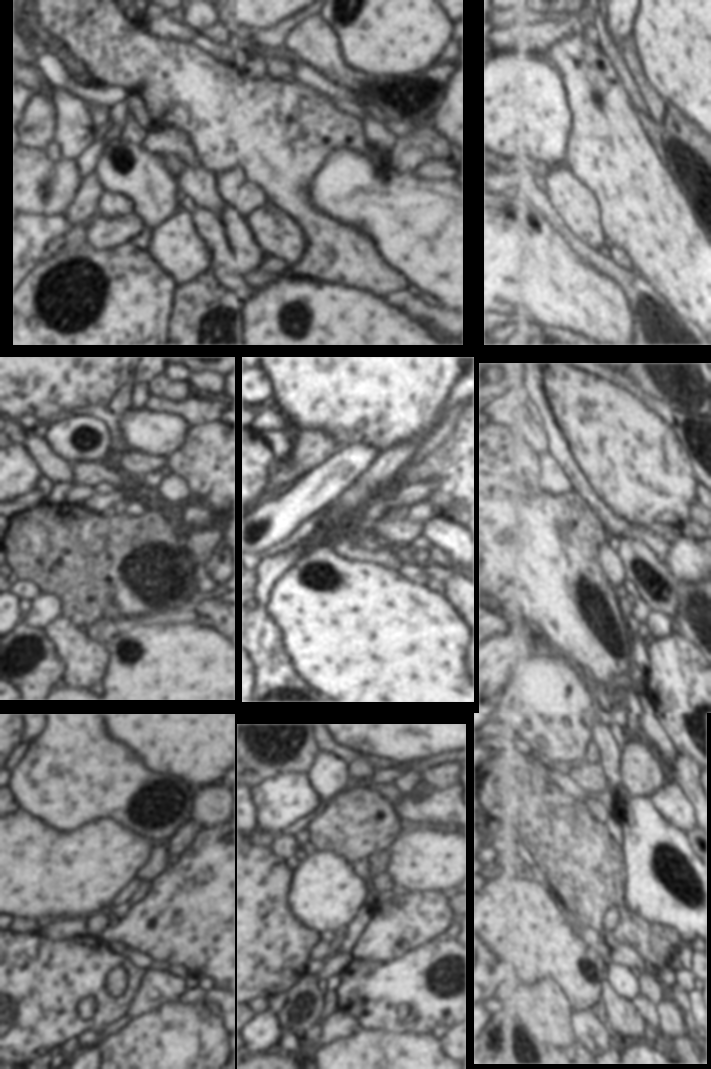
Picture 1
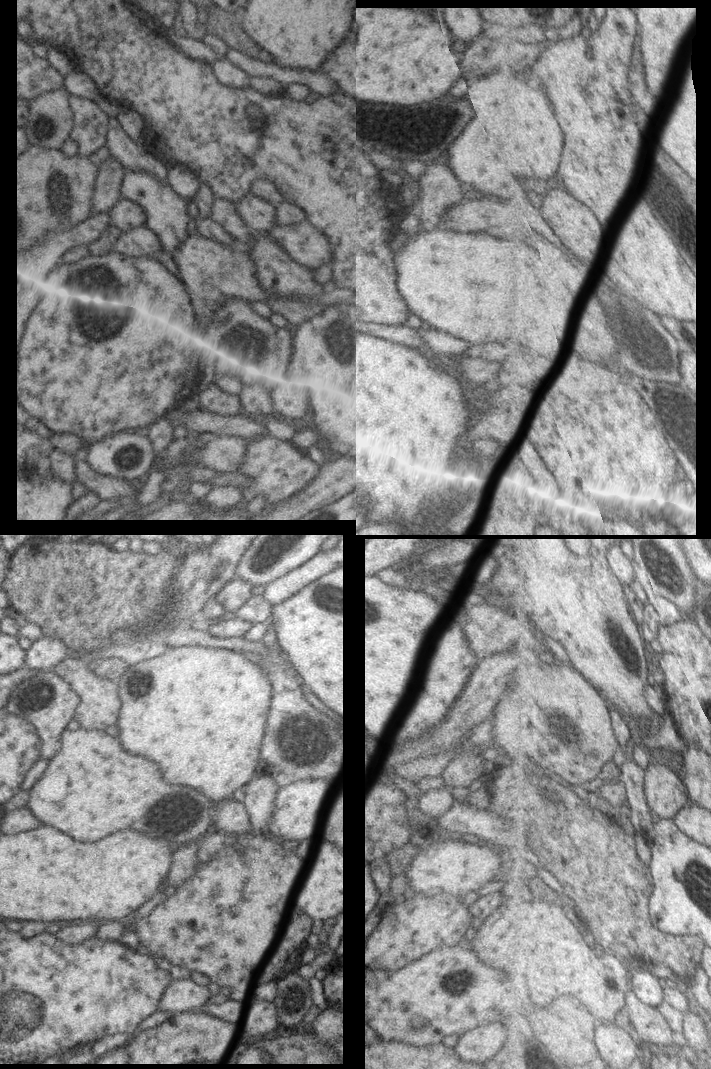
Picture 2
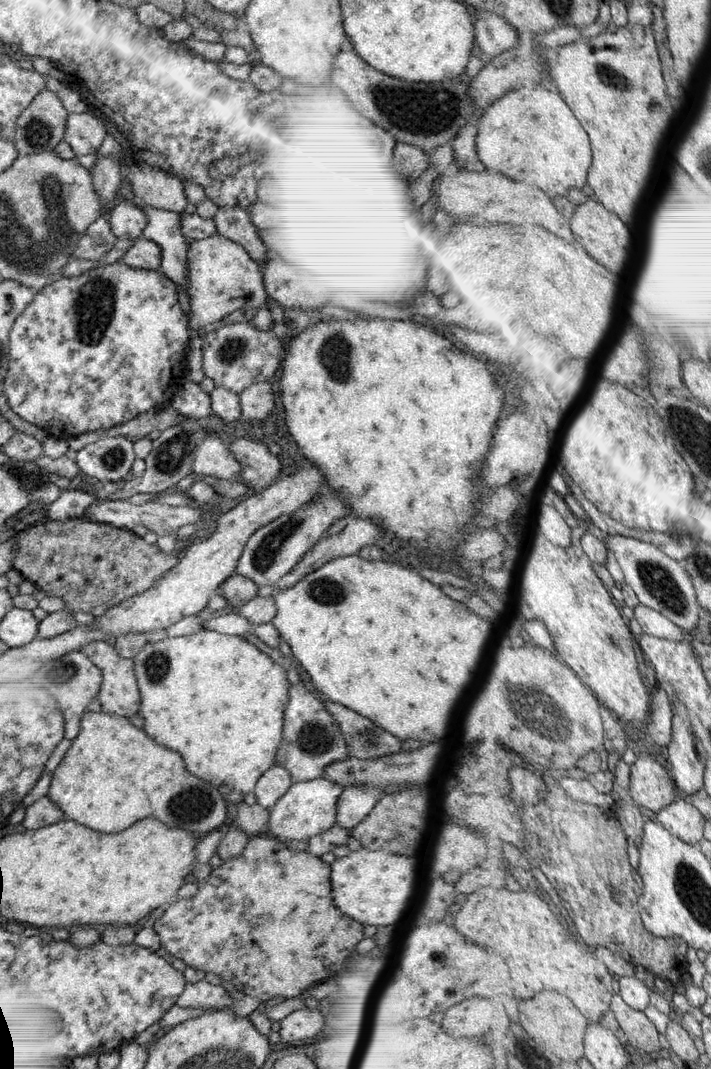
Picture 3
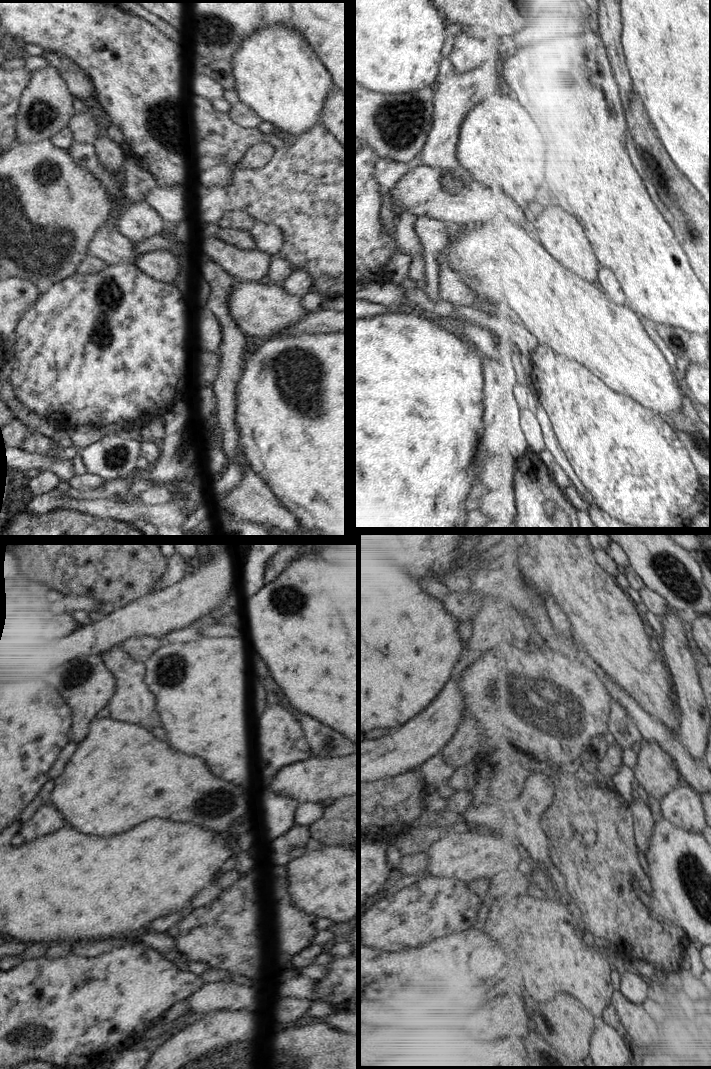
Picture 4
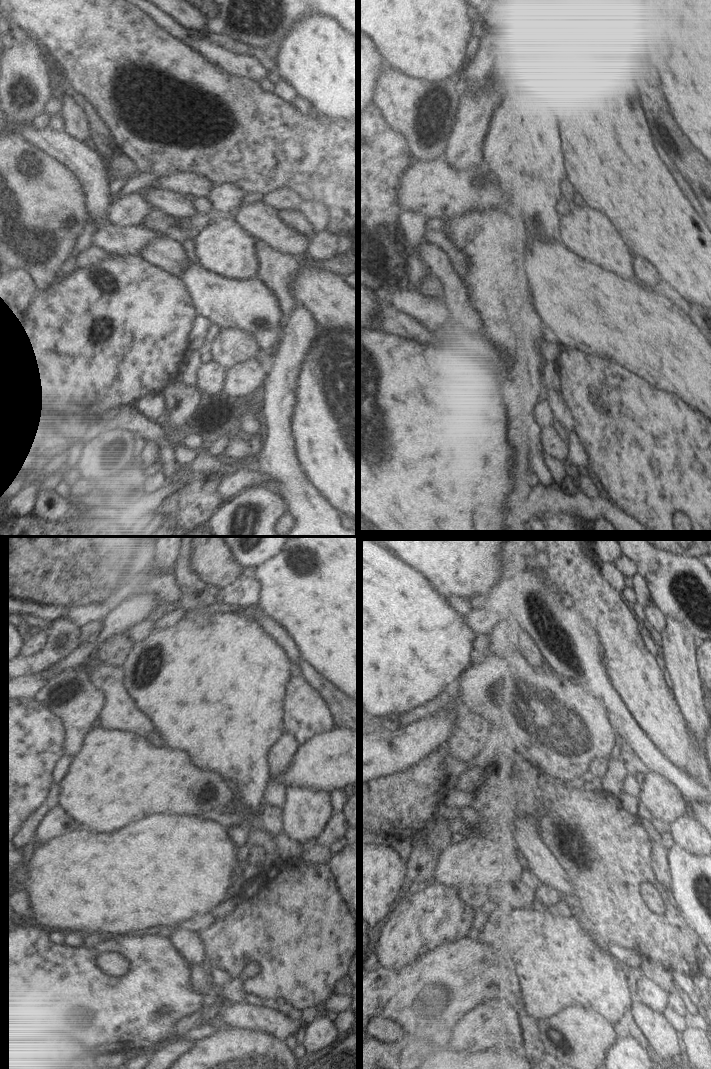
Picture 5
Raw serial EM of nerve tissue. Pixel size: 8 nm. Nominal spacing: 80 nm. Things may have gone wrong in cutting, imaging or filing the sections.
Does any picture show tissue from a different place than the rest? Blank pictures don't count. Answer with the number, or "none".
none

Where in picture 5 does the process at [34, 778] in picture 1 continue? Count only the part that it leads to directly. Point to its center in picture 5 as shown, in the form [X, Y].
[113, 782]

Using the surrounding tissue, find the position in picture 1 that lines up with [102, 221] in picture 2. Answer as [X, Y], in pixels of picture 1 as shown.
[94, 213]

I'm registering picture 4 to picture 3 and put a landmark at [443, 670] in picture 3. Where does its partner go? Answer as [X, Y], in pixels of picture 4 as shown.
[396, 665]

